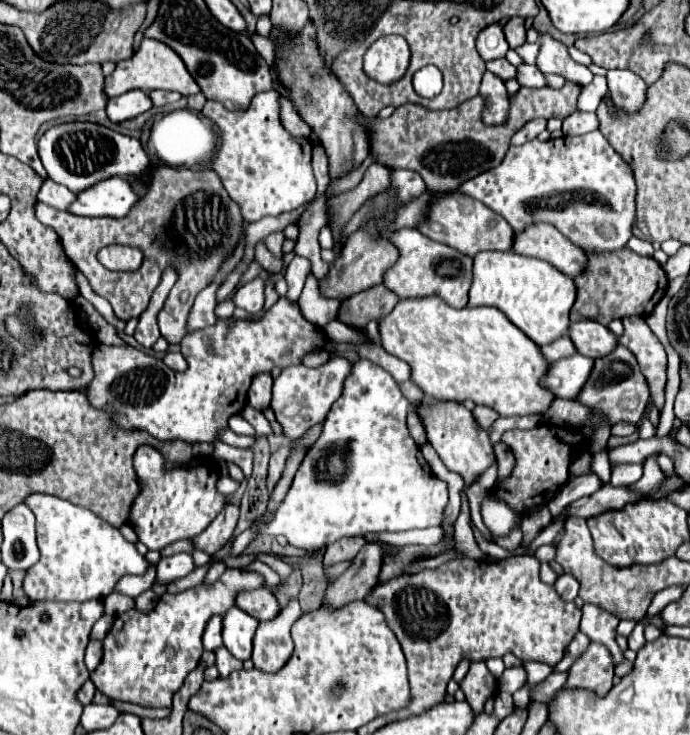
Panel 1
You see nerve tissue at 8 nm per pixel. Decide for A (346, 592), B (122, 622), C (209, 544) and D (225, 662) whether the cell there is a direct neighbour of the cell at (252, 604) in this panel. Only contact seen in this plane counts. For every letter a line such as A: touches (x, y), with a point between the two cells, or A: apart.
A: apart
B: touches (246, 589)
C: apart
D: apart

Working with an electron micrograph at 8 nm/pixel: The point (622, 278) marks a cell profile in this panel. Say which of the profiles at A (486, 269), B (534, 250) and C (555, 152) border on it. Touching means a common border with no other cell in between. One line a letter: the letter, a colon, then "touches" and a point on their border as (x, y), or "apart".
A: touches (574, 300)
B: touches (584, 266)
C: touches (606, 252)

